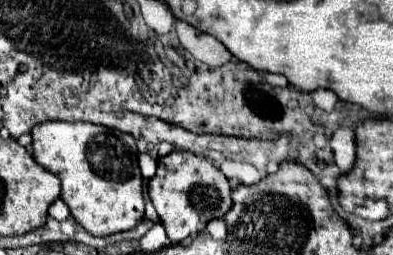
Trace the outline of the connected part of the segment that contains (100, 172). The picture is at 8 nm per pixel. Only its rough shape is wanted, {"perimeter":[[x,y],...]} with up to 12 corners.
{"perimeter":[[81,121],[31,131],[35,161],[91,235],[145,215],[133,135]]}

